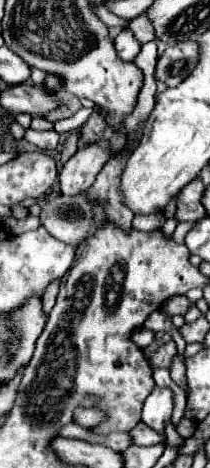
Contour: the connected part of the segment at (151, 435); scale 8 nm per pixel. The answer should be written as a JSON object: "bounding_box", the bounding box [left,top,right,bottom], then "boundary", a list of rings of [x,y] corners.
{"bounding_box":[130,422,166,446],"boundary":[[[140,422],[130,434],[132,434],[132,438],[134,438],[134,444],[138,444],[138,446],[152,446],[152,442],[162,442],[162,444],[166,444],[166,436],[160,434],[160,432],[154,432],[154,430],[148,428],[144,422]]]}

